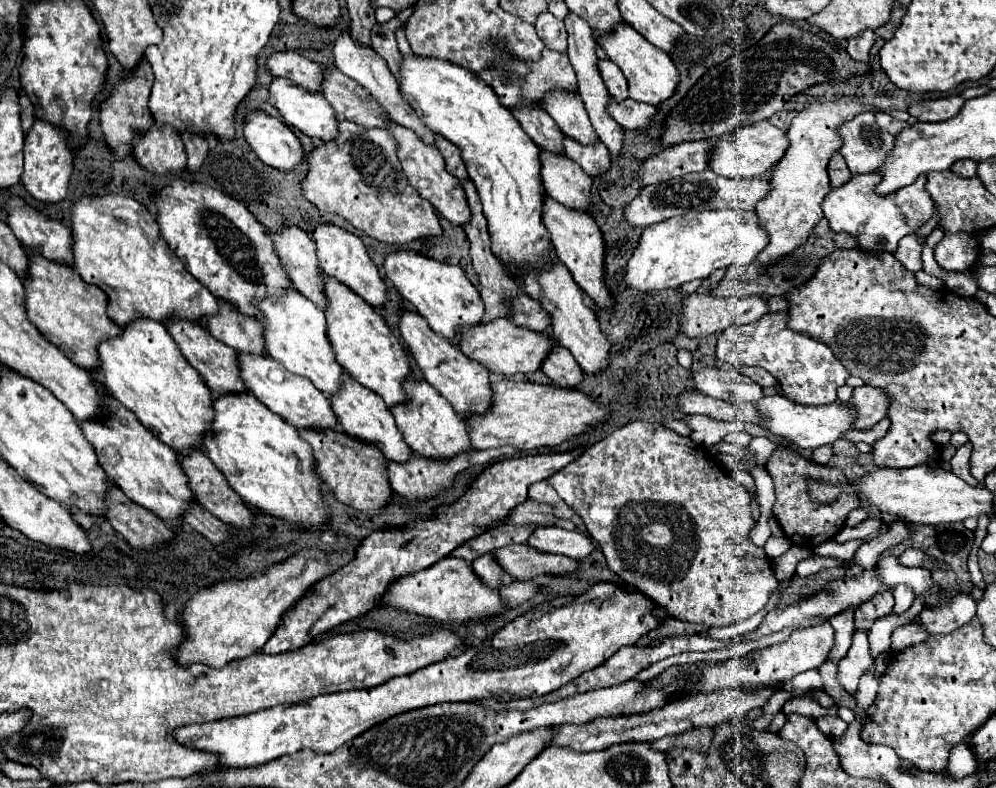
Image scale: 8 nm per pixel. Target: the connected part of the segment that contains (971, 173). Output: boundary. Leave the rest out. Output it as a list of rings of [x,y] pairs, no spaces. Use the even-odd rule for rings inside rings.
[[[963,159],[963,161],[953,163],[951,171],[959,177],[975,177],[977,175],[977,163],[969,163],[969,159]]]

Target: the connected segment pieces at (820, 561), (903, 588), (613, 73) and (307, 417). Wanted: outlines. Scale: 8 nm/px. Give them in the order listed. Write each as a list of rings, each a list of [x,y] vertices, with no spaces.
[[[811,555],[809,559],[803,559],[801,565],[797,565],[797,573],[805,575],[813,575],[825,567],[839,567],[843,561],[841,559],[833,559],[833,557],[819,557],[819,555]]]
[[[897,585],[893,589],[893,595],[895,595],[895,607],[893,607],[895,615],[907,611],[915,599],[915,593],[913,593],[913,589],[909,589],[909,585]]]
[[[599,59],[597,61],[597,69],[599,69],[599,75],[601,75],[607,91],[611,93],[611,97],[615,97],[619,101],[625,99],[625,97],[629,97],[627,95],[627,79],[623,77],[621,69],[613,61]]]
[[[239,353],[237,357],[239,357],[239,371],[241,371],[239,375],[245,387],[273,413],[285,417],[287,423],[291,423],[297,429],[299,427],[325,427],[325,429],[337,427],[337,419],[329,399],[309,379],[303,379],[301,375],[293,375],[291,371],[285,369],[285,365],[271,359],[269,355]]]

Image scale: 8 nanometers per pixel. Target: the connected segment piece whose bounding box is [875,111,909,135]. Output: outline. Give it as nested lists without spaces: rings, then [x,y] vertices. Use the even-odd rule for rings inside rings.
[[[883,111],[875,113],[875,121],[877,121],[877,125],[879,125],[883,131],[887,131],[887,133],[891,133],[891,135],[897,135],[901,129],[909,127],[907,121],[899,121],[899,119],[891,117],[889,113],[883,113]]]

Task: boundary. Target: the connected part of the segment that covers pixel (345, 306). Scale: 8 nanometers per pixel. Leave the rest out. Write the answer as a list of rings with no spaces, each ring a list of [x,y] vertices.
[[[321,275],[325,287],[325,317],[327,317],[327,337],[329,345],[341,363],[341,367],[351,373],[367,389],[383,397],[383,401],[393,407],[405,401],[401,383],[411,377],[409,361],[397,341],[397,337],[387,327],[385,319],[375,307],[351,291],[345,283],[331,275]]]

